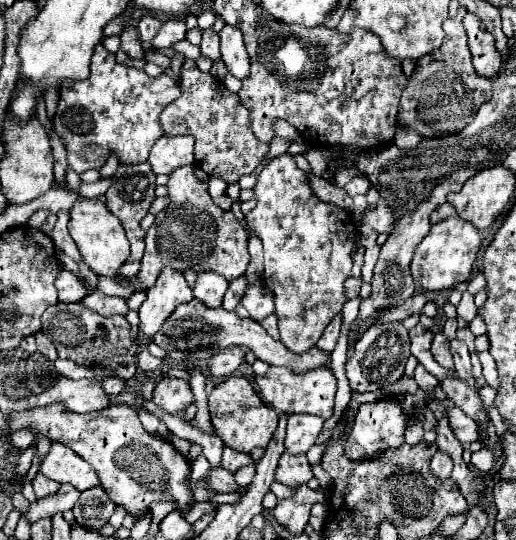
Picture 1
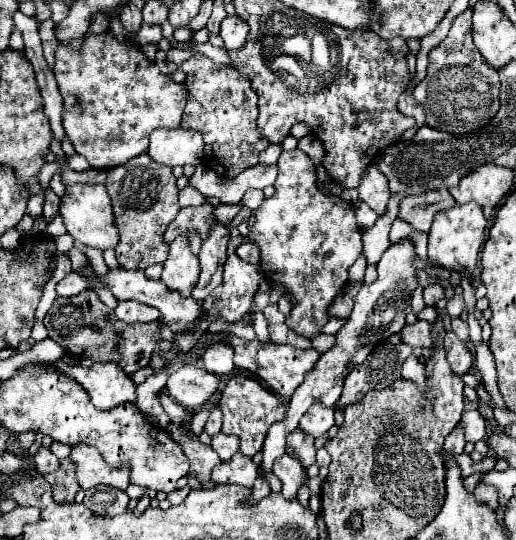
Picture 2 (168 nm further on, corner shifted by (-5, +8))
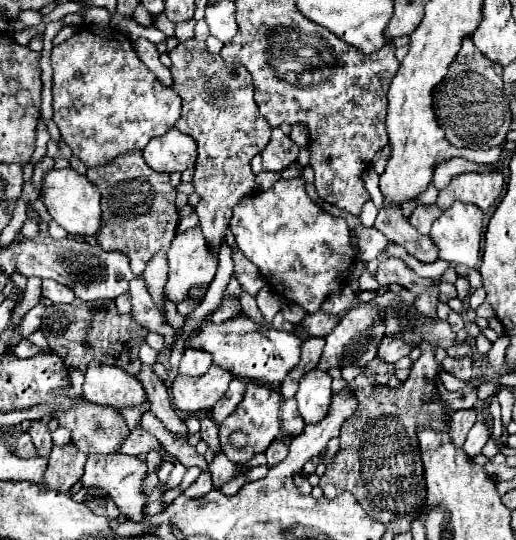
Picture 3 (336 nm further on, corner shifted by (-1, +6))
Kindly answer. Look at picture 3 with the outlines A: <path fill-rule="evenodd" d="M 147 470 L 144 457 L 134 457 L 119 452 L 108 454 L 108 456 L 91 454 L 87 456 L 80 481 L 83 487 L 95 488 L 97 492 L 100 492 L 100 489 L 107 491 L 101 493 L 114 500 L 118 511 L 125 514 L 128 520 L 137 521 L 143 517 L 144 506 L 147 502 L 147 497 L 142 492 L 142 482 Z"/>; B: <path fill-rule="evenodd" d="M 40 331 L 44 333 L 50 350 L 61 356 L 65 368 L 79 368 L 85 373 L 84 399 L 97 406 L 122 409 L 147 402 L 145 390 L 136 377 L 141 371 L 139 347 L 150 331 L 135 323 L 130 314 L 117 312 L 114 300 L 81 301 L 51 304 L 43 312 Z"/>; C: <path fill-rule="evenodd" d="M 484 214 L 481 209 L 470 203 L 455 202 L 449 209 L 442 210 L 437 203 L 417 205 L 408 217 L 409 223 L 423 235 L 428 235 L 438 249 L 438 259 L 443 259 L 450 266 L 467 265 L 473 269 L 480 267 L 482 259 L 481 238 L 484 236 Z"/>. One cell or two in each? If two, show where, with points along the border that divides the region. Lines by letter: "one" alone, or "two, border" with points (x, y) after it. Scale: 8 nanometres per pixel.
A: one
B: two, border (84, 372), (86, 366), (91, 361), (97, 361), (118, 365), (135, 376)
C: two, border (443, 210), (430, 226), (428, 235)

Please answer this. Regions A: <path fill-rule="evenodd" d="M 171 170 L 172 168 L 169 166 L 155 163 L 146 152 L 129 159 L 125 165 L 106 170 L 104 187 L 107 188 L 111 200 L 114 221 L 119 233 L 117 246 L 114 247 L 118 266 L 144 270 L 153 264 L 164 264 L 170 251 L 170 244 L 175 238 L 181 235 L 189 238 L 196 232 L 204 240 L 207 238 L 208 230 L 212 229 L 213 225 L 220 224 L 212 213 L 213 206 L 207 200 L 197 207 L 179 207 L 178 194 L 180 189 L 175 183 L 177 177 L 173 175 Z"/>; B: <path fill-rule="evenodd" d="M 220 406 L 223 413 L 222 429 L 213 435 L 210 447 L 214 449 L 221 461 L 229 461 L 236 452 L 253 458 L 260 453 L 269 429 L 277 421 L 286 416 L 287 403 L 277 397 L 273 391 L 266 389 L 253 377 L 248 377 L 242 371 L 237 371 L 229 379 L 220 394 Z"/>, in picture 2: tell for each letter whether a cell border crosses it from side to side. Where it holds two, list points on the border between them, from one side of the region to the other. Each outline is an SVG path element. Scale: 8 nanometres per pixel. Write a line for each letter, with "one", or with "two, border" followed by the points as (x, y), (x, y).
A: two, border (182, 208), (163, 233), (164, 239), (169, 244)
B: two, border (221, 432), (233, 434), (238, 439), (238, 451)

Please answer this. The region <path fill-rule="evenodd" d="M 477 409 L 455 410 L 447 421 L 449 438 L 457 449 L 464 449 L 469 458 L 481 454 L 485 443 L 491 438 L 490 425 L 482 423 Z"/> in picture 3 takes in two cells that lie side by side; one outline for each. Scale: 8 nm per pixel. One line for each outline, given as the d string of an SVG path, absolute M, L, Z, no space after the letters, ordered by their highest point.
M461 409L455 410L450 414L450 420L447 421L449 438L457 449L462 449L467 438L468 431L471 430L473 424L480 419L480 415L475 415L477 409Z
M480 418L473 424L471 430L468 431L464 447L462 447L469 458L481 454L485 443L491 438L489 423L485 425L482 421L483 419Z

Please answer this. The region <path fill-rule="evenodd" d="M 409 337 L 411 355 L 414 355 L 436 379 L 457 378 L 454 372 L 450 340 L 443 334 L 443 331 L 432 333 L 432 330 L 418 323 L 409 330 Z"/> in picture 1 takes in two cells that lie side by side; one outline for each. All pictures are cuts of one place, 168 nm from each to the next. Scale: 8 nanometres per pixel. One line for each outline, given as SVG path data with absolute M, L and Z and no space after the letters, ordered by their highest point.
M418 323L413 329L409 330L411 355L418 359L426 370L428 370L436 379L441 380L447 377L457 378L454 370L446 370L439 365L431 353L431 342L433 341L432 330L422 327Z
M443 331L433 333L431 342L431 353L436 362L446 370L454 370L453 355L450 349L450 340L443 334Z

